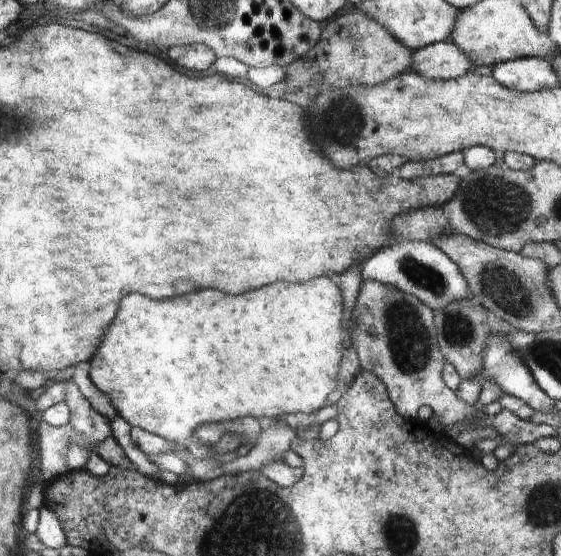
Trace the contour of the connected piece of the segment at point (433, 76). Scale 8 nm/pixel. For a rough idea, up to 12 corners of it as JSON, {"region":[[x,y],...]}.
{"region":[[453,43],[415,50],[411,70],[454,80],[473,63]]}

